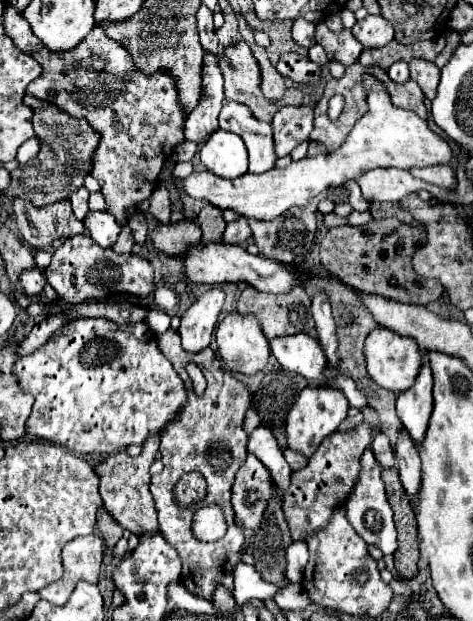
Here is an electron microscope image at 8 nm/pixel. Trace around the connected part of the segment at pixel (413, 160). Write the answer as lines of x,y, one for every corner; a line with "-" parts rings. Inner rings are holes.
372,75
364,77
364,89
368,91
371,110
362,115
344,143
332,153
318,153
314,157
304,157
302,161
290,163
282,169
270,169
266,173
254,175
246,173
238,179
222,179
208,169
190,173
188,177
180,179
180,191
216,205
218,209
234,209
238,215
248,219
270,221
290,207
306,207
310,199
320,195
324,189
342,187
346,181
356,181
370,169
378,167
398,167
398,169
412,169
412,167
428,167
428,165
450,165
452,149
450,145
430,131
424,119
414,115
410,109
402,109
392,105
384,85
376,81

